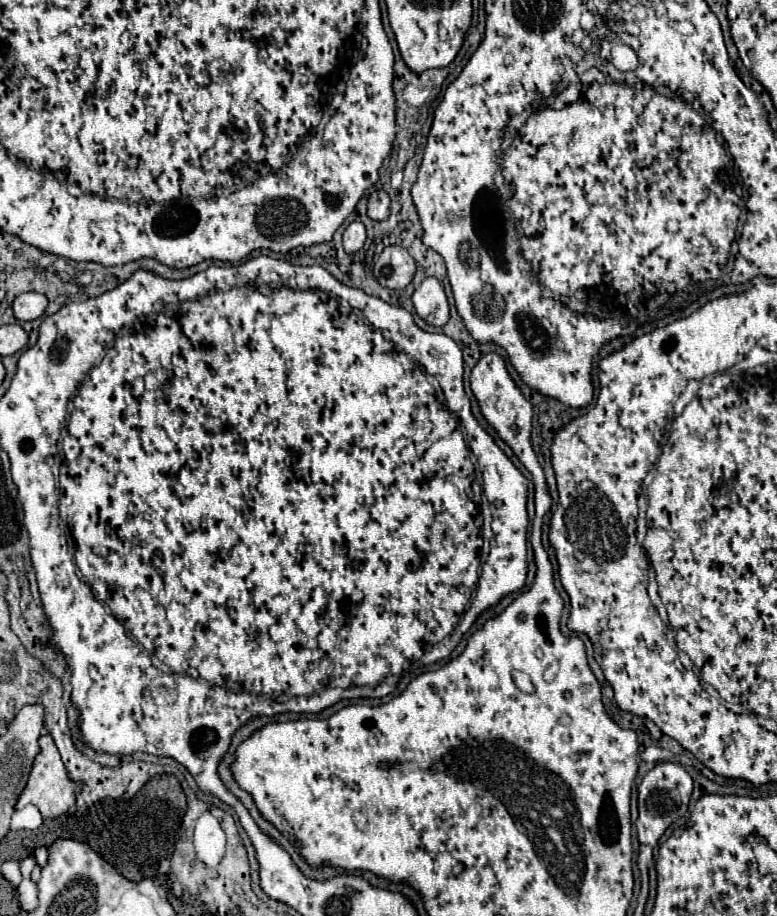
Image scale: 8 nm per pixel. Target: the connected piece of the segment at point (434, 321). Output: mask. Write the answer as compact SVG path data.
M427 277L413 293L413 305L417 315L435 327L441 327L449 321L449 303L443 291L443 285L435 277Z

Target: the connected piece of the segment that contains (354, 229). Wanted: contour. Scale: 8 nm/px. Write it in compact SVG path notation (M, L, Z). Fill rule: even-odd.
M353 221L343 233L343 249L347 253L357 253L365 243L365 227L361 221Z

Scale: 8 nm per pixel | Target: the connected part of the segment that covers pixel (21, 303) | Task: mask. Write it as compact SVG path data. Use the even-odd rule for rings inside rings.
M21 293L13 301L13 315L19 321L33 321L45 313L47 297L41 293Z

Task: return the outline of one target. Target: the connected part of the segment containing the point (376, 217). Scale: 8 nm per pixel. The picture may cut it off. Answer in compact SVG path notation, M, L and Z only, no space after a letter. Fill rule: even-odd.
M373 191L369 195L369 205L367 205L367 215L373 221L383 221L389 217L389 195L385 191Z

